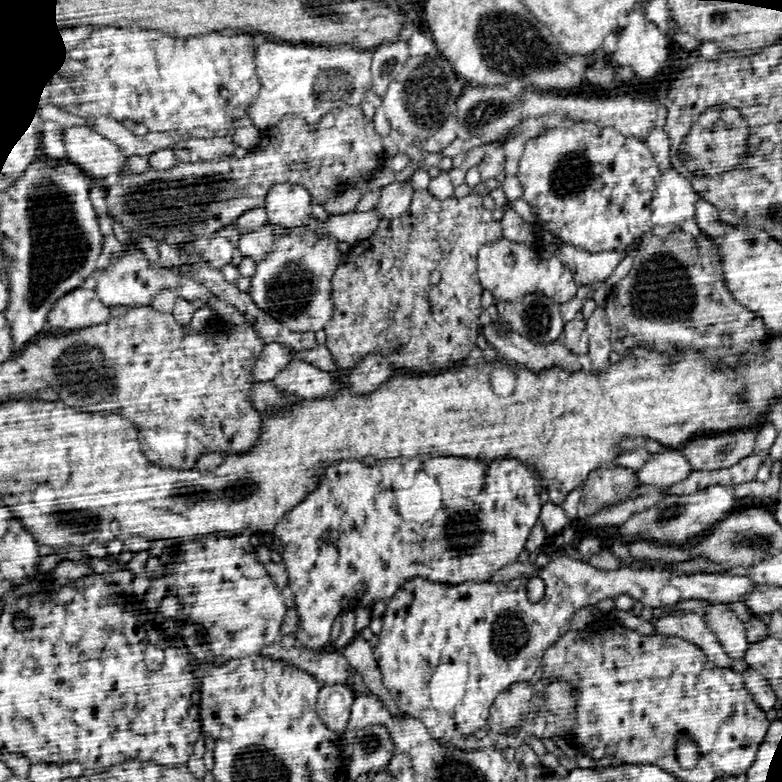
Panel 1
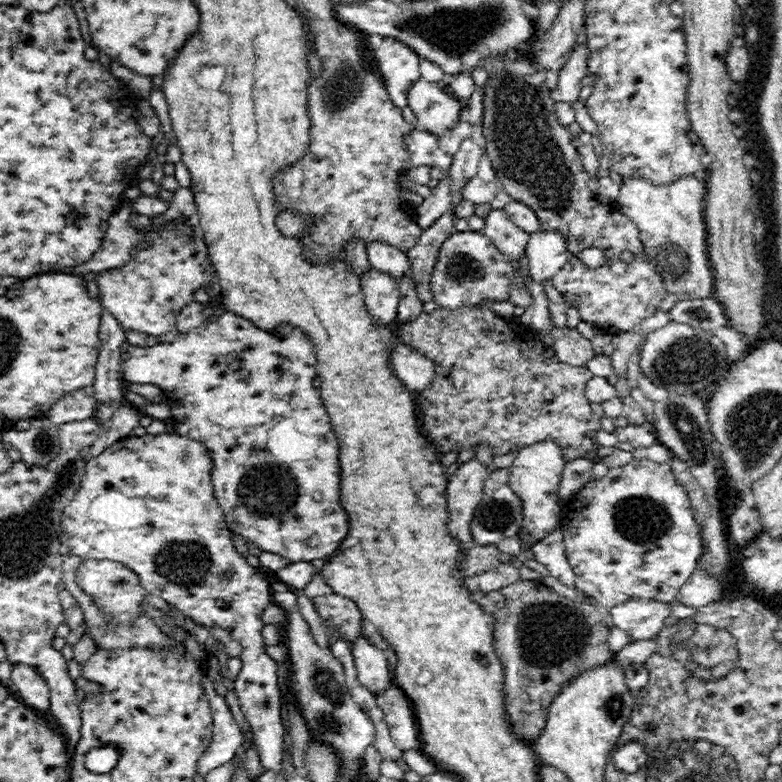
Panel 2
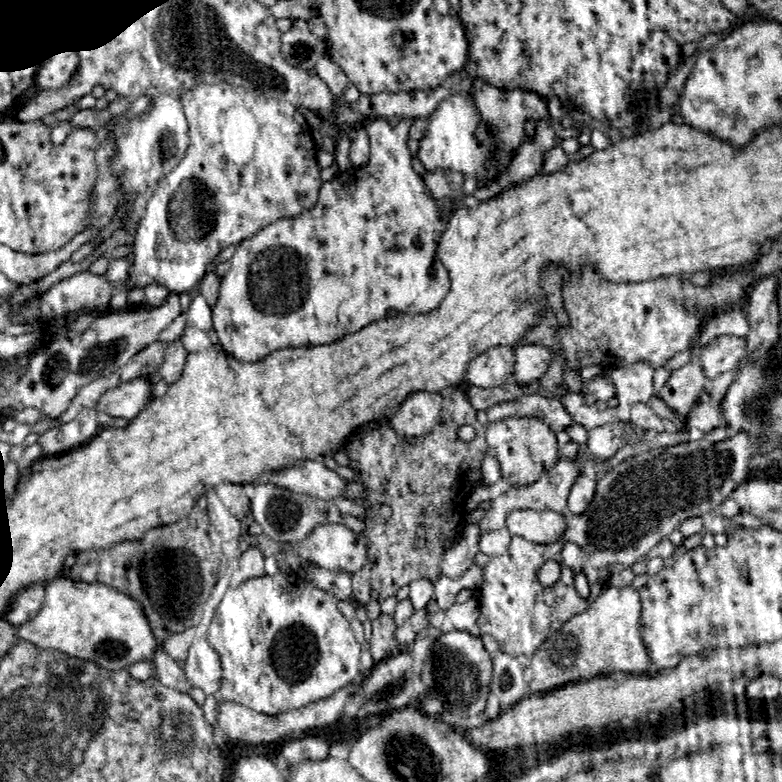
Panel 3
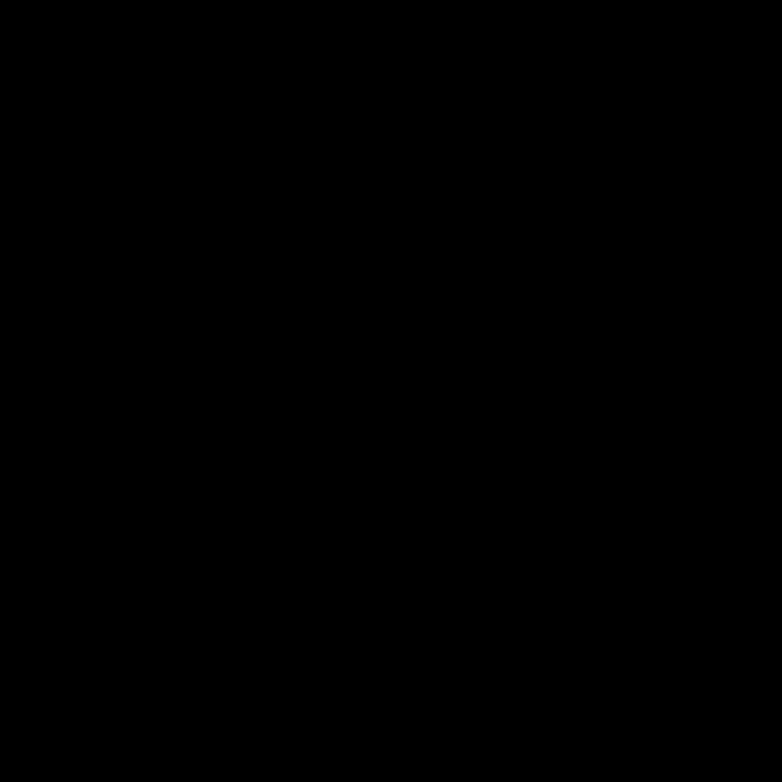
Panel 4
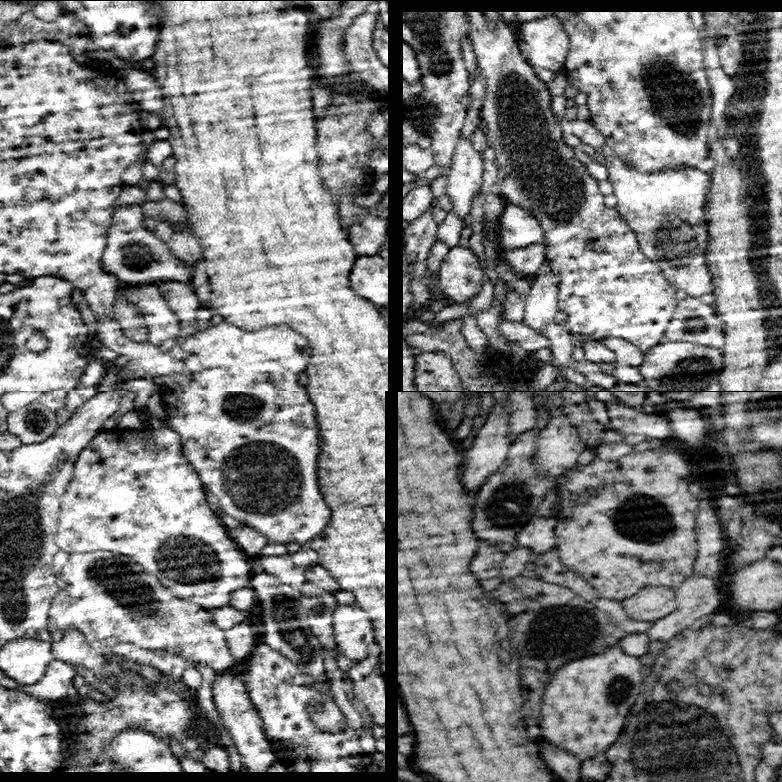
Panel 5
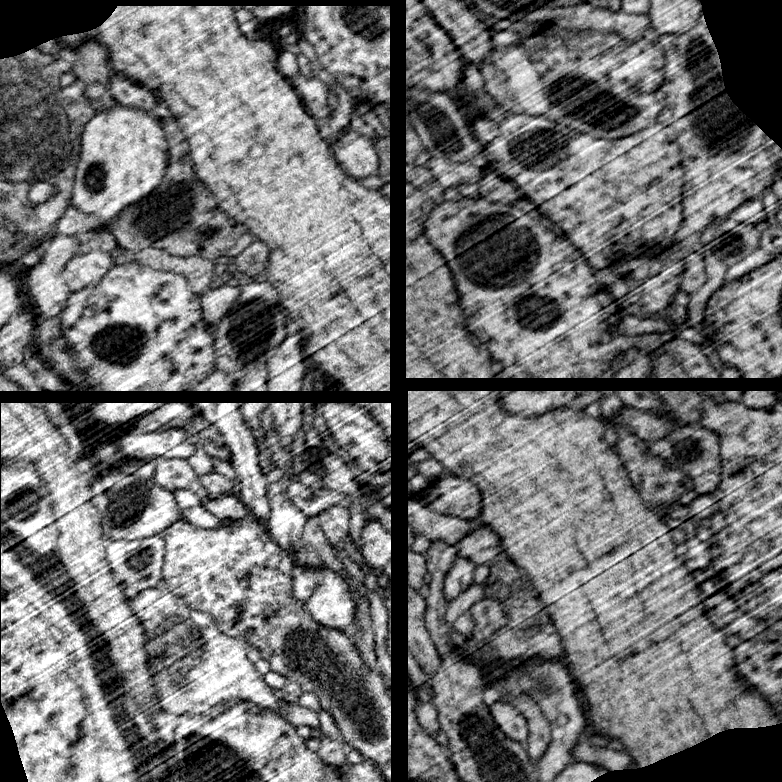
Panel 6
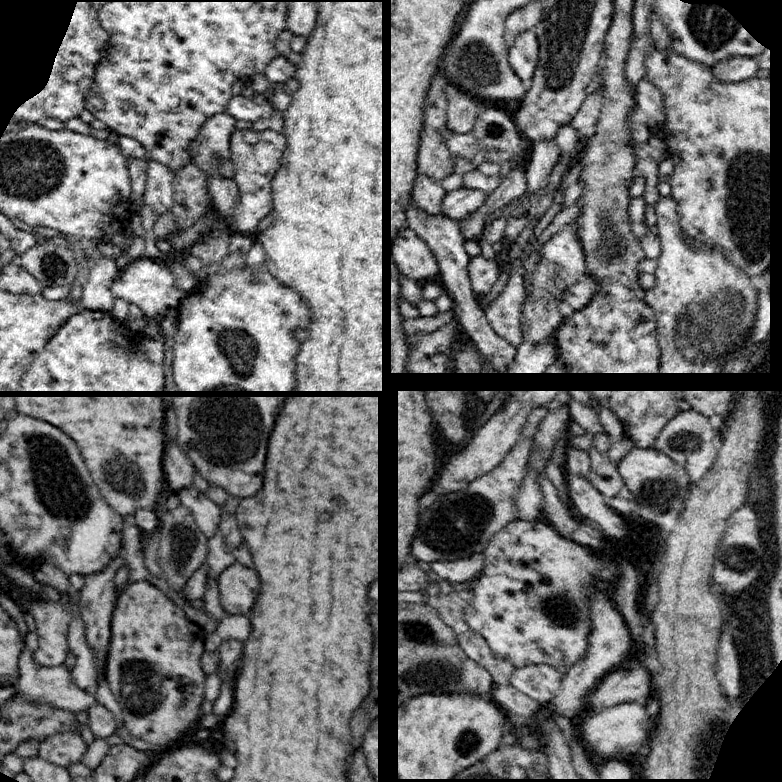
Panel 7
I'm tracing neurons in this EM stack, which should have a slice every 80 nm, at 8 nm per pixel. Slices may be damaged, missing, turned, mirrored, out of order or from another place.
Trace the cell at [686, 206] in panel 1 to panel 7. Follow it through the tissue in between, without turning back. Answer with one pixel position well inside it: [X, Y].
[541, 683]

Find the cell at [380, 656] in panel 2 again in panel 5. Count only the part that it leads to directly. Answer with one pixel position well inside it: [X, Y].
[355, 631]

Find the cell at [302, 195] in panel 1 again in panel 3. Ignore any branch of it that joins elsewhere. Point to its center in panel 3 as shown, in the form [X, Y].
[544, 527]

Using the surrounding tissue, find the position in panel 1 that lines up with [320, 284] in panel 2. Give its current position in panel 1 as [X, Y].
[271, 437]

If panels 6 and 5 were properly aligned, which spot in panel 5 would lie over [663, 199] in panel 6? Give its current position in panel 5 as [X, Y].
[87, 479]

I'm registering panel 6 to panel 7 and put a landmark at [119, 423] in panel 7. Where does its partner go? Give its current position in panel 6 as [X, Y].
[577, 183]

